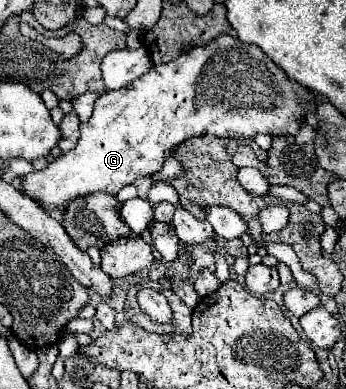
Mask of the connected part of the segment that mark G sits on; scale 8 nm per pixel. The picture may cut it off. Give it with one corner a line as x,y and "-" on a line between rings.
222,34
212,40
206,48
194,48
168,64
152,66
144,76
130,82
120,90
106,90
98,96
94,114
86,124
80,124
80,140
74,150
58,156
46,170
32,172
24,176
22,190
32,196
32,200
64,210
64,206
78,198
94,192
118,194
126,184
132,184
140,176
150,176
162,168
162,158
176,144
202,134
214,134
222,138
246,140
256,134
270,136
296,136
300,124
306,120
308,112
316,112
318,104
324,102
322,96
314,96
302,84
290,80
282,68
278,68
258,46
244,44
232,34

